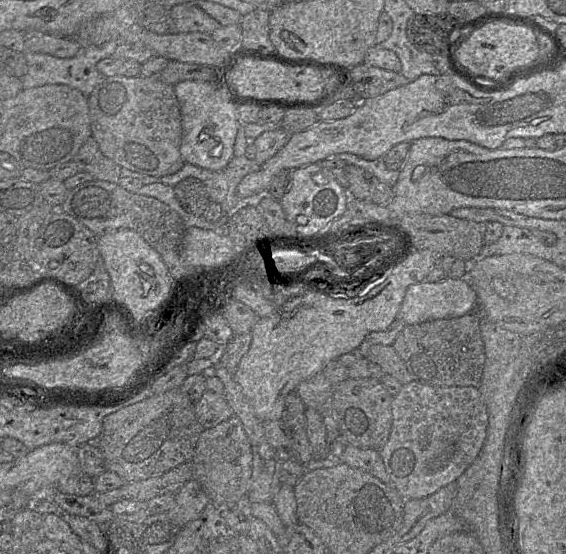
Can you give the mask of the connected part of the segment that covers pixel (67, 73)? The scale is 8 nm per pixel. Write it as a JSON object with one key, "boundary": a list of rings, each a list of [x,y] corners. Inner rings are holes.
{"boundary":[[[119,39],[109,40],[101,45],[84,44],[81,51],[73,57],[60,58],[49,54],[25,51],[28,71],[21,77],[23,89],[46,84],[64,84],[78,89],[88,97],[95,87],[102,82],[104,76],[98,71],[97,63],[111,57],[118,46]]]}

